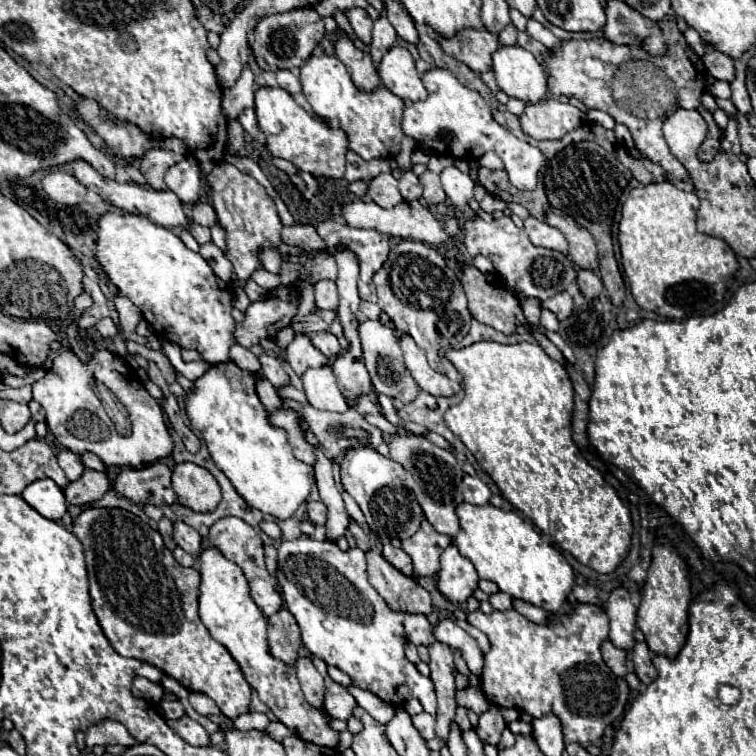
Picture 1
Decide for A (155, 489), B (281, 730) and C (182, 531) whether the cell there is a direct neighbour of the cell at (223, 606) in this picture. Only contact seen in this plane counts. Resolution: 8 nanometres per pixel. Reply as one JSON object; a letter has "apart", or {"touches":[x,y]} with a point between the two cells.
{"A":"apart","B":{"touches":[289,726]},"C":{"touches":[200,550]}}

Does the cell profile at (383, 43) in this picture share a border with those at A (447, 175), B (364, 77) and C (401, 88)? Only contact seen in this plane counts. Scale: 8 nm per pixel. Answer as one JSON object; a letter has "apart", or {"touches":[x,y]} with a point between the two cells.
{"A":"apart","B":{"touches":[371,58]},"C":{"touches":[384,54]}}

